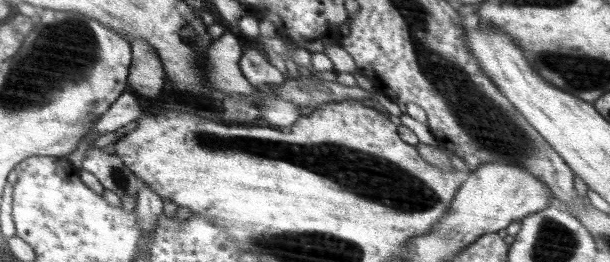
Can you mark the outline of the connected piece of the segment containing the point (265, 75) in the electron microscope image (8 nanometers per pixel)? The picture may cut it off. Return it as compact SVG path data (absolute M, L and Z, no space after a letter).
M242 46L242 57L238 64L244 77L255 87L262 84L281 84L286 80L284 73L270 64L267 56L252 46Z

